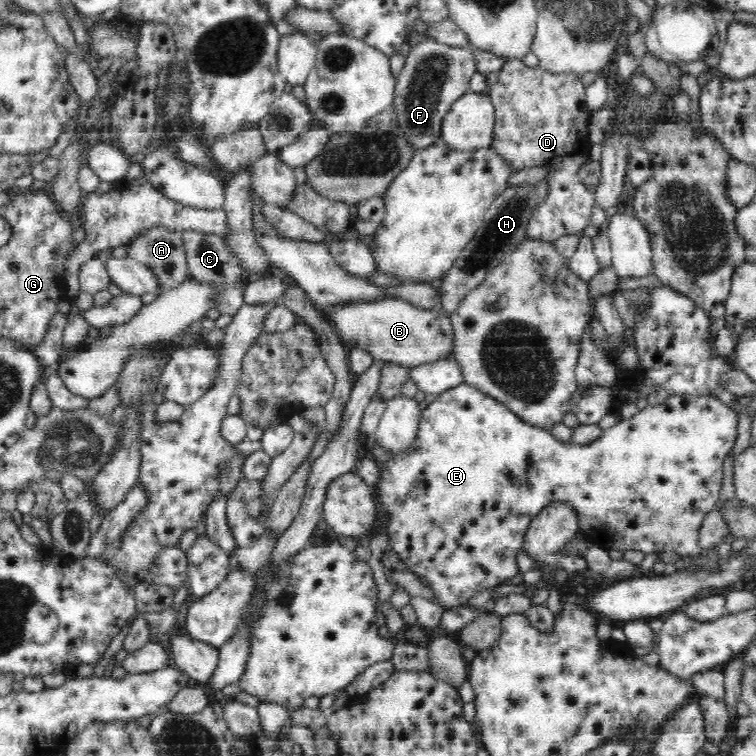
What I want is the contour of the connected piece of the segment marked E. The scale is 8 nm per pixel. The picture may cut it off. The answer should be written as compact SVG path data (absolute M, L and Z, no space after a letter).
M462 383L460 386L449 388L448 391L440 393L431 404L423 405L422 416L418 434L414 440L414 446L402 454L391 454L388 452L388 460L384 466L380 466L380 478L376 480L374 488L378 507L381 511L380 526L375 532L388 534L390 544L387 552L394 552L400 560L408 566L408 572L418 576L419 580L433 590L435 602L447 608L455 605L465 604L476 592L498 586L508 579L514 578L519 573L516 556L524 549L525 536L532 519L552 503L568 503L572 510L576 511L579 530L589 539L591 545L604 548L606 551L617 549L640 550L647 554L674 551L677 555L692 557L698 560L704 551L698 546L698 533L702 520L710 510L716 508L720 502L720 491L723 480L722 463L725 457L732 452L738 431L738 416L735 416L732 408L720 401L713 395L690 396L689 394L672 394L662 404L648 405L628 420L620 420L616 426L603 431L598 440L590 444L579 446L570 441L568 444L554 438L550 431L544 428L530 427L523 422L516 413L512 413L504 404L492 396L478 390L478 388Z

